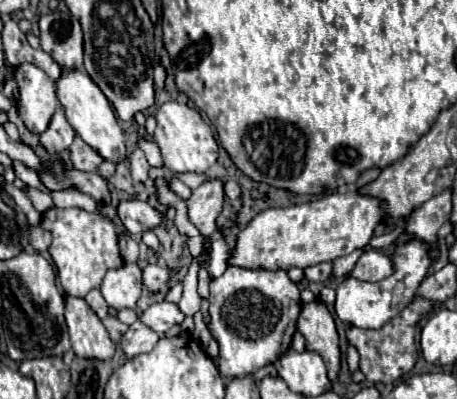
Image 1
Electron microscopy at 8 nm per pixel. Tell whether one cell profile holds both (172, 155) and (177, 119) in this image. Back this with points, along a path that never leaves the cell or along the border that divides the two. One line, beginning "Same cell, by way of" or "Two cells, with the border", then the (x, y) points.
Same cell, by way of (181, 137)

